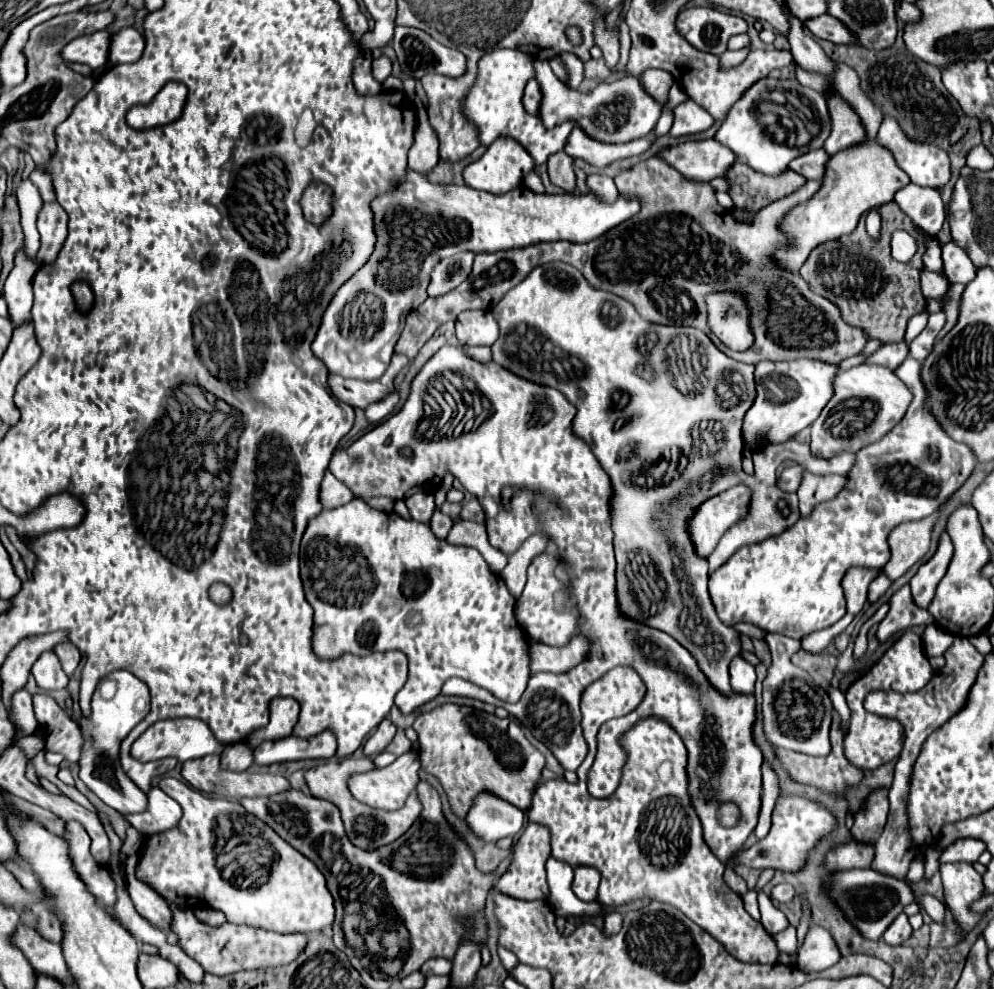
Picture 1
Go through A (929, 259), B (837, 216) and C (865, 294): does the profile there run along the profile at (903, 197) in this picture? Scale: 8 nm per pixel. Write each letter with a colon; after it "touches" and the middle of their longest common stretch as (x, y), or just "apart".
A: touches (925, 230)
B: touches (898, 189)
C: touches (904, 212)

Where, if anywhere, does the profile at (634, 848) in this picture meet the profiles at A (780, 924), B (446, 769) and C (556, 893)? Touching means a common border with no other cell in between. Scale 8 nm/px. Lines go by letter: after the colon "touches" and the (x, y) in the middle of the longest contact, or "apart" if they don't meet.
A: touches (765, 929)
B: touches (531, 797)
C: touches (562, 860)

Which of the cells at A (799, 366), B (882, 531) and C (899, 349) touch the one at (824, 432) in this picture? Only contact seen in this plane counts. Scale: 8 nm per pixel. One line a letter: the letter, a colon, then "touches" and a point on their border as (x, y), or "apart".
A: touches (827, 400)
B: touches (900, 419)
C: touches (879, 364)

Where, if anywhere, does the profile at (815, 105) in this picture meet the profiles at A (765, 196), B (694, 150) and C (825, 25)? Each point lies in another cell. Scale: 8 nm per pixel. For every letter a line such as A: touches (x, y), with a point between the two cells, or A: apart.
A: touches (758, 171)
B: touches (727, 147)
C: apart

